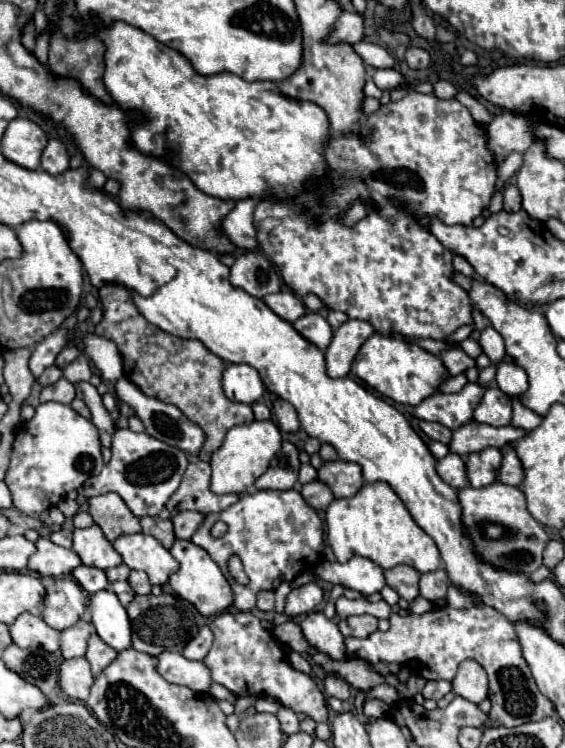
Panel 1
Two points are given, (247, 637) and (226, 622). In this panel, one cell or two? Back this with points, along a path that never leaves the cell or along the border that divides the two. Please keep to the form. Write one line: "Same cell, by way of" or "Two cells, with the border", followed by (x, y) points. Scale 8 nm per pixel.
Same cell, by way of (232, 636)

